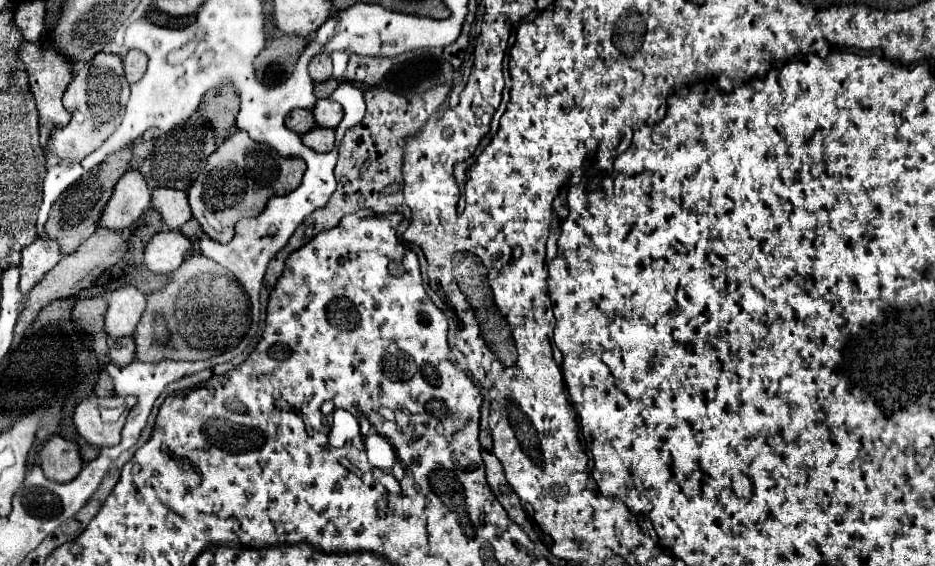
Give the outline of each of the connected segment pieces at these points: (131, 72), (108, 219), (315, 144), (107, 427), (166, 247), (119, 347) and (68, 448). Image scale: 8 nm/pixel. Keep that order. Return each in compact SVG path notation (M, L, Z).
M139 49L129 51L129 55L125 59L125 77L127 77L127 81L137 83L143 77L145 69L147 69L147 55Z
M127 171L115 185L115 193L113 197L109 199L109 205L107 209L103 209L103 217L99 221L99 227L101 225L109 225L109 229L127 229L131 227L139 217L141 213L151 205L151 187L147 185L145 177L139 173L139 171Z
M313 127L309 133L303 135L303 143L309 145L315 151L327 153L335 147L335 131L333 129L323 129L323 127Z
M99 397L81 401L75 409L73 423L75 423L79 435L87 443L91 443L95 447L111 447L121 441L121 429L125 423L125 415L115 423L105 423L105 421L101 421L101 415L99 415L101 407L103 407L103 401Z
M163 229L147 243L145 263L153 273L173 273L193 251L191 239L179 229Z
M121 337L111 343L109 357L113 363L125 367L135 359L135 339L133 337Z
M53 435L39 453L39 465L45 471L45 477L55 483L67 483L75 479L83 467L79 457L79 447L73 441Z

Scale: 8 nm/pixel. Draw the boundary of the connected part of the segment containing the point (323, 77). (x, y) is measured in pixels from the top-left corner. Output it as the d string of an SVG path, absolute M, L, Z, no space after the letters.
M317 55L313 57L313 61L309 63L309 75L315 83L323 83L331 77L331 57L329 55Z

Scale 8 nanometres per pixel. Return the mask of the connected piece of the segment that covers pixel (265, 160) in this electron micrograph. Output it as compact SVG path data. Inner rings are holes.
M235 131L219 143L213 155L209 155L205 171L187 191L189 205L193 217L213 241L229 243L239 219L257 217L273 195L287 195L295 191L301 179L303 165L299 165L297 157L281 157L269 145L253 141L245 131Z

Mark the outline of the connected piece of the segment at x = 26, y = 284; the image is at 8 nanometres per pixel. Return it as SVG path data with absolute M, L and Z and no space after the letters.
M37 237L31 245L23 249L23 259L19 267L21 271L19 289L23 293L29 293L41 281L41 277L59 263L59 259L61 259L59 243L47 237Z

